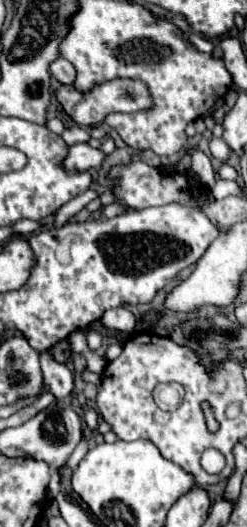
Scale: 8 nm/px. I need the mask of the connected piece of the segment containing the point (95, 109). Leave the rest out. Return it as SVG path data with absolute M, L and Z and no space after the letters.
M113 80L113 84L101 84L93 88L89 94L81 94L75 90L75 86L61 86L57 90L57 100L63 106L63 110L79 124L85 128L91 128L93 124L103 122L105 114L109 112L137 112L141 108L149 108L149 92L145 92L145 84L139 80Z

